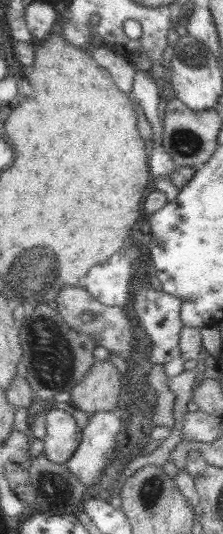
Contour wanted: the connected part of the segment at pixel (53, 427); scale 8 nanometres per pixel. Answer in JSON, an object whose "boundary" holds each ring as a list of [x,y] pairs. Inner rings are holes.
{"boundary":[[[50,406],[46,412],[46,431],[48,434],[43,440],[46,458],[56,464],[66,463],[82,441],[81,430],[76,420],[67,411]]]}

